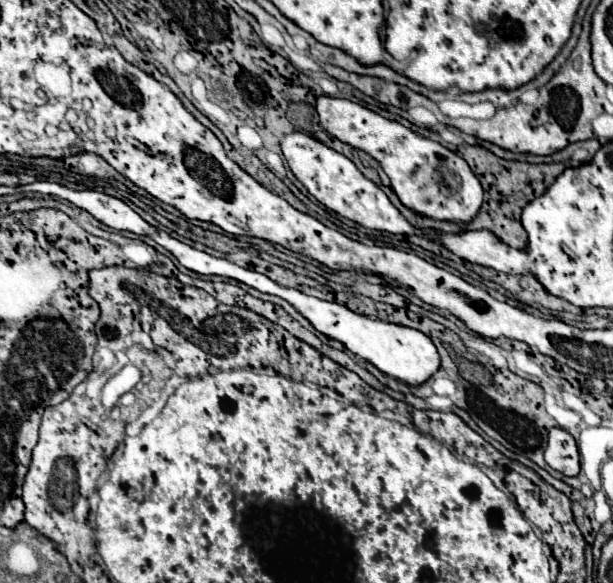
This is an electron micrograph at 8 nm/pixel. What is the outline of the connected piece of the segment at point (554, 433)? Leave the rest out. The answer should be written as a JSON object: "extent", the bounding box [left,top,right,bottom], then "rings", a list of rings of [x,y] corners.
{"extent":[544,427,580,477],"rings":[[[556,427],[550,431],[544,459],[552,469],[556,469],[568,477],[576,477],[580,473],[580,453],[578,453],[576,441],[564,429]]]}

